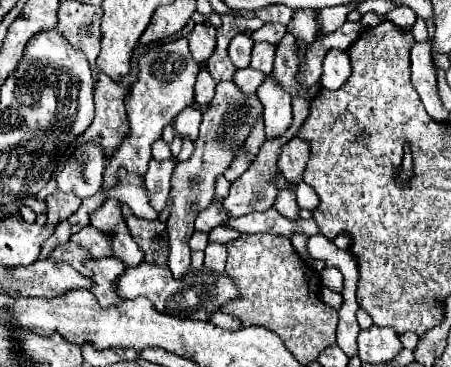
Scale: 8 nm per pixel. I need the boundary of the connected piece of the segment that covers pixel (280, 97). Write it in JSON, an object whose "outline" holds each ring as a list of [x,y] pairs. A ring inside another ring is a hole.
{"outline":[[[272,77],[258,87],[258,97],[264,103],[264,131],[266,139],[282,137],[292,125],[292,99],[284,93]]]}

